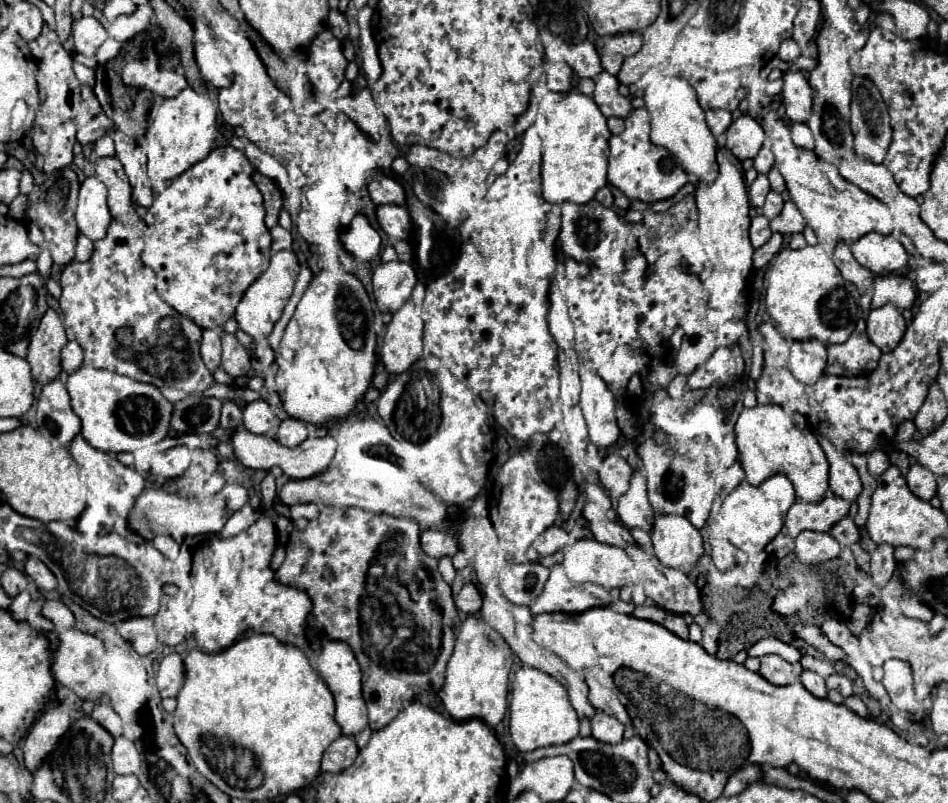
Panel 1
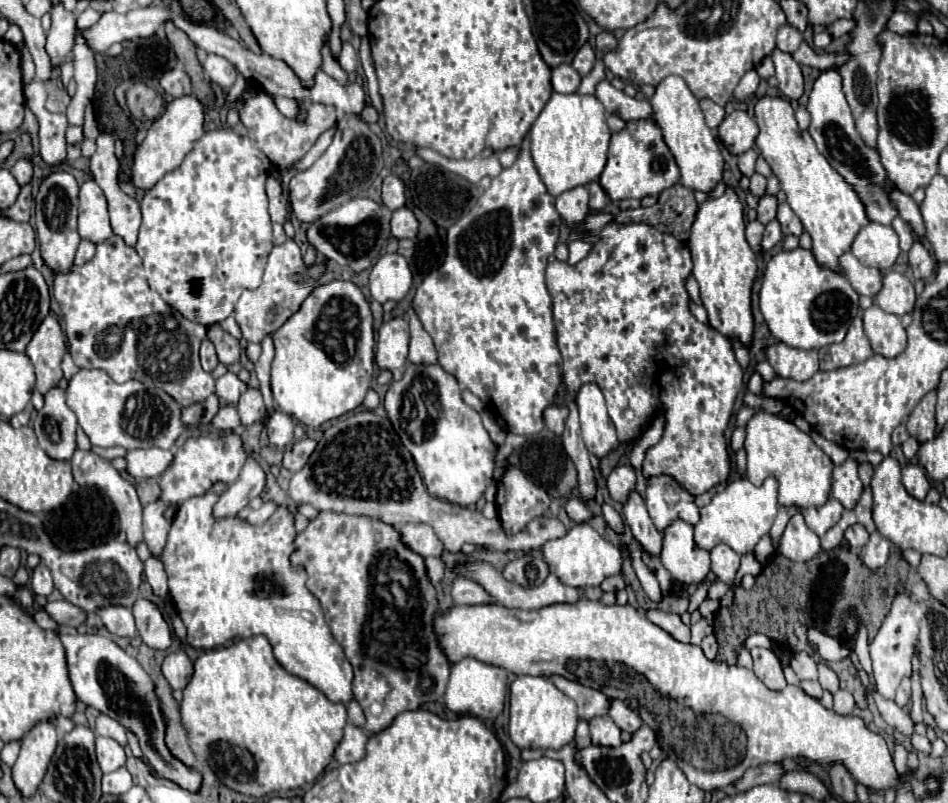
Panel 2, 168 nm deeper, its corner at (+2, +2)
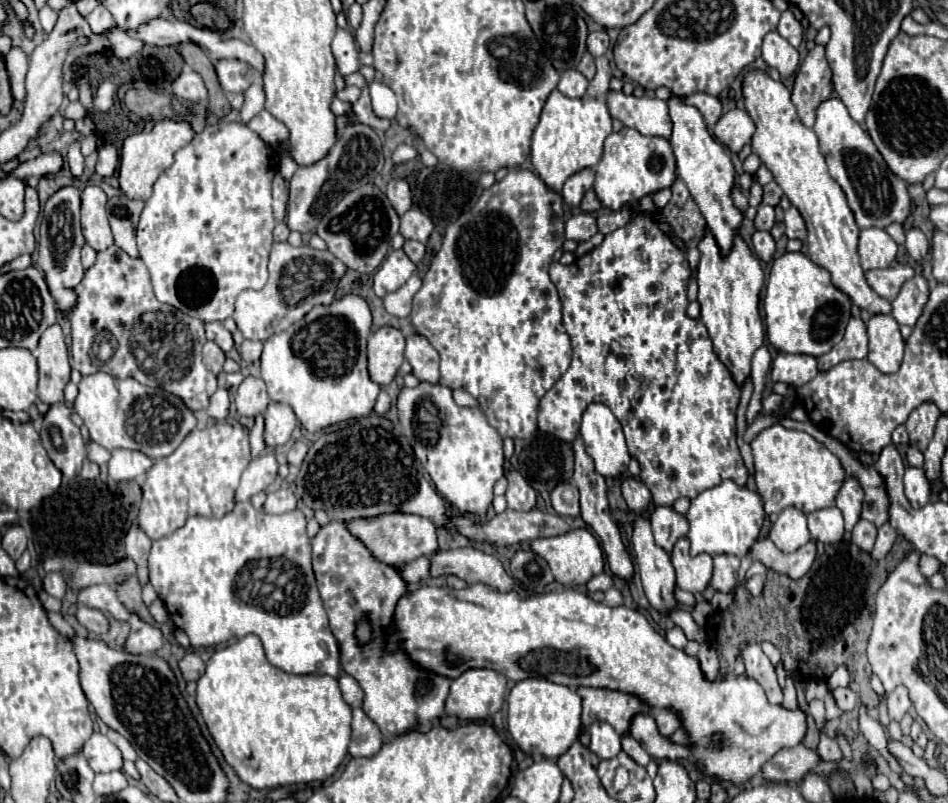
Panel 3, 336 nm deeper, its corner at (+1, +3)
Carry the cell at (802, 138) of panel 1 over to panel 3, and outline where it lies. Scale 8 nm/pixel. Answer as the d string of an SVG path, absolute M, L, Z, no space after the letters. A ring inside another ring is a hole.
M815 45L815 49L809 51L801 63L791 91L791 101L797 107L797 115L805 127L813 127L817 105L831 95L829 85L831 69L825 59L825 47Z

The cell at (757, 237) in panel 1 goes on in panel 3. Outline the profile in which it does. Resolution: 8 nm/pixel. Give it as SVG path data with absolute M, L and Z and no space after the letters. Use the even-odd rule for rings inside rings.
M755 231L753 233L753 247L755 247L755 253L757 253L757 257L761 261L773 259L775 241L773 241L773 237L767 231Z

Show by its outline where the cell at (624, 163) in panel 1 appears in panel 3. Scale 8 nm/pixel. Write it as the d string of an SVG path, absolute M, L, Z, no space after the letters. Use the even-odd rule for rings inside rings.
M623 127L617 133L611 133L605 139L605 153L595 167L595 193L599 195L599 201L607 209L621 209L633 205L637 199L645 195L653 195L661 189L667 189L677 179L677 167L675 167L675 155L671 149L671 143L665 137L645 137L637 129Z

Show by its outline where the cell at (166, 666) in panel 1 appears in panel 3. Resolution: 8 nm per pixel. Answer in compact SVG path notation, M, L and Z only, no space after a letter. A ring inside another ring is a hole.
M187 651L183 655L183 659L179 661L179 669L181 669L181 675L185 681L197 681L199 675L203 675L203 667L205 667L205 663L193 651Z

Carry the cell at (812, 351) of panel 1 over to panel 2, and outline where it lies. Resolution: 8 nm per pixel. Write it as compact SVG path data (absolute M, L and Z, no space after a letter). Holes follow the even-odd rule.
M782 342L768 346L768 362L774 368L776 376L804 382L818 372L818 352L816 350L798 350Z

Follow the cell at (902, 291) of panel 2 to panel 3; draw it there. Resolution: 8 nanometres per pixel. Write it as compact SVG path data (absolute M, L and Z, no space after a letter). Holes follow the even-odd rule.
M917 275L905 281L899 295L891 301L891 317L899 325L913 327L923 311L923 303L927 303L927 295L929 295L929 283L925 281L925 277Z

